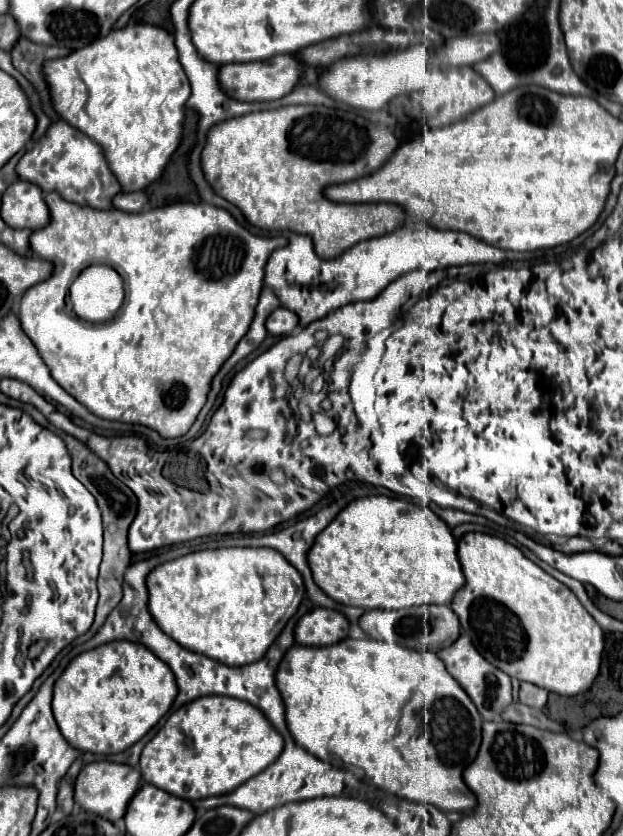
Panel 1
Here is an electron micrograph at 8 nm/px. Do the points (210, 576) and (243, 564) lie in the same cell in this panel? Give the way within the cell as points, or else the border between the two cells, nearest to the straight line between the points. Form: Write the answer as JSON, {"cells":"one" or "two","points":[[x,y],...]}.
{"cells":"one","points":[[237,561]]}

